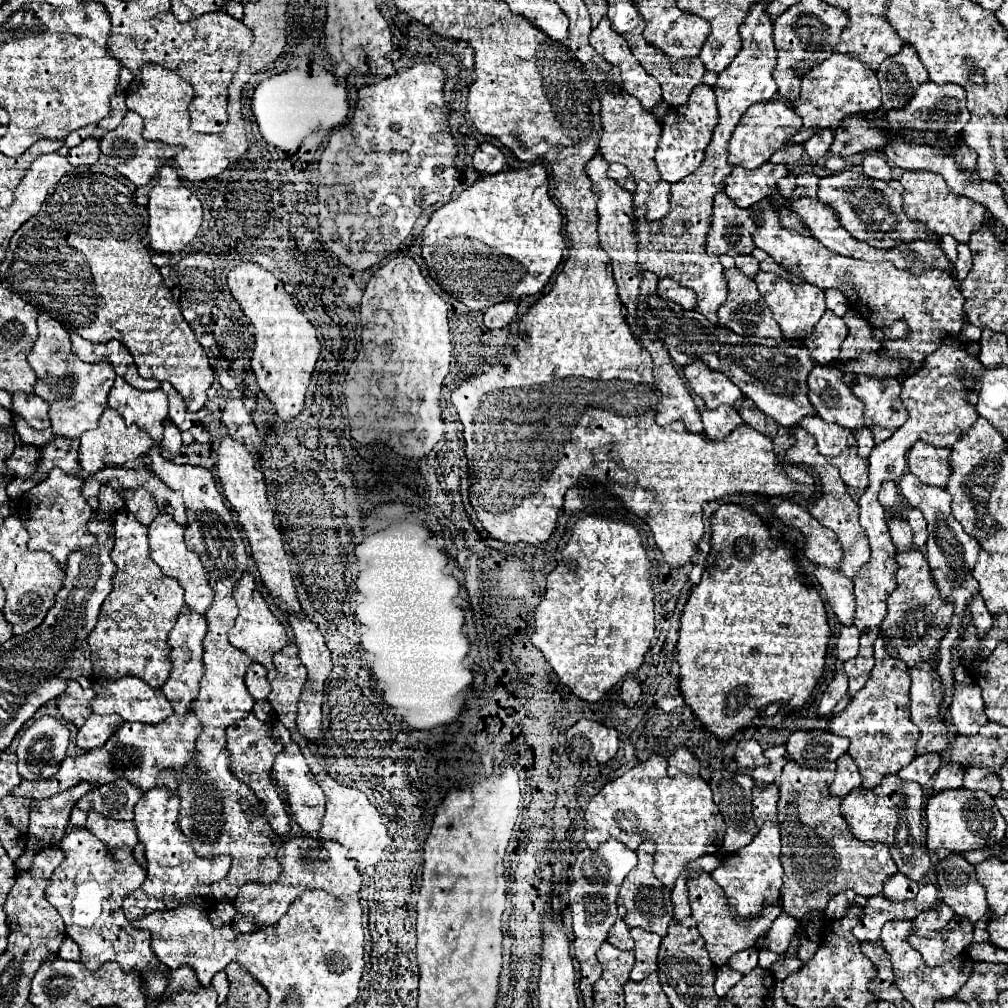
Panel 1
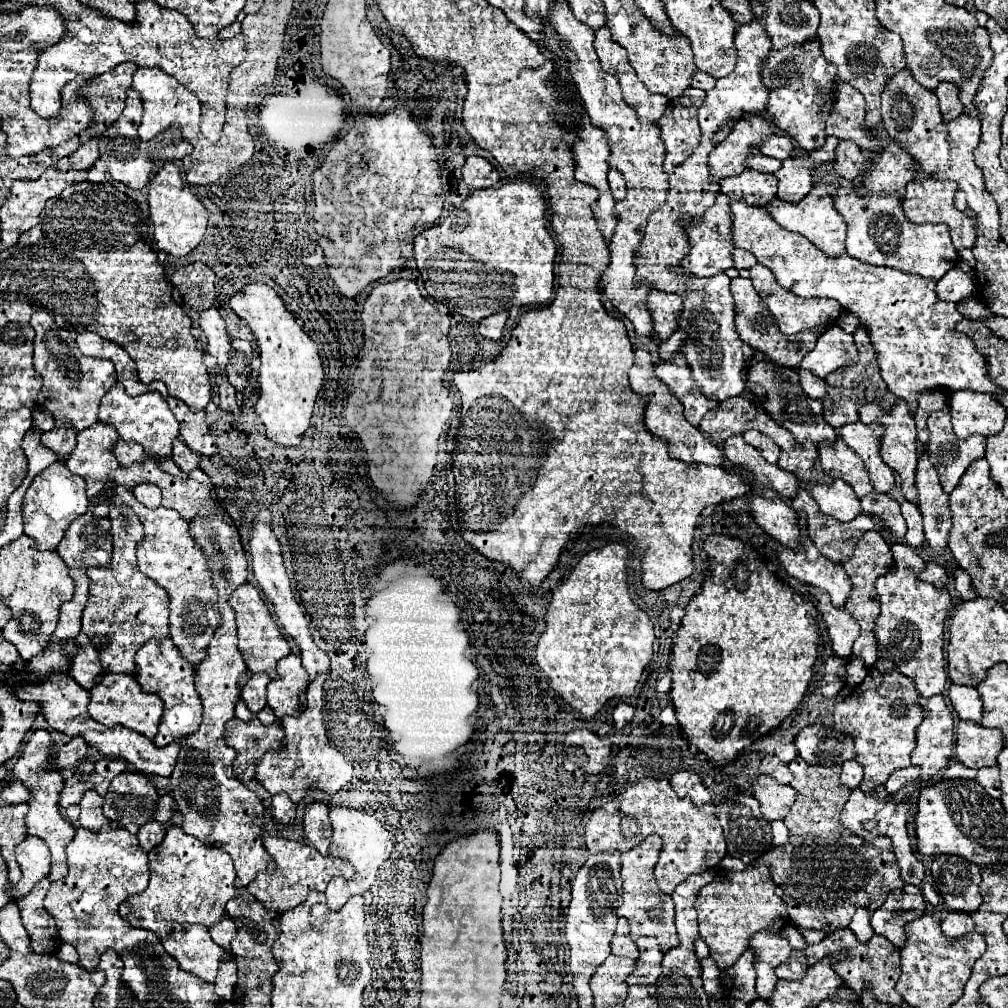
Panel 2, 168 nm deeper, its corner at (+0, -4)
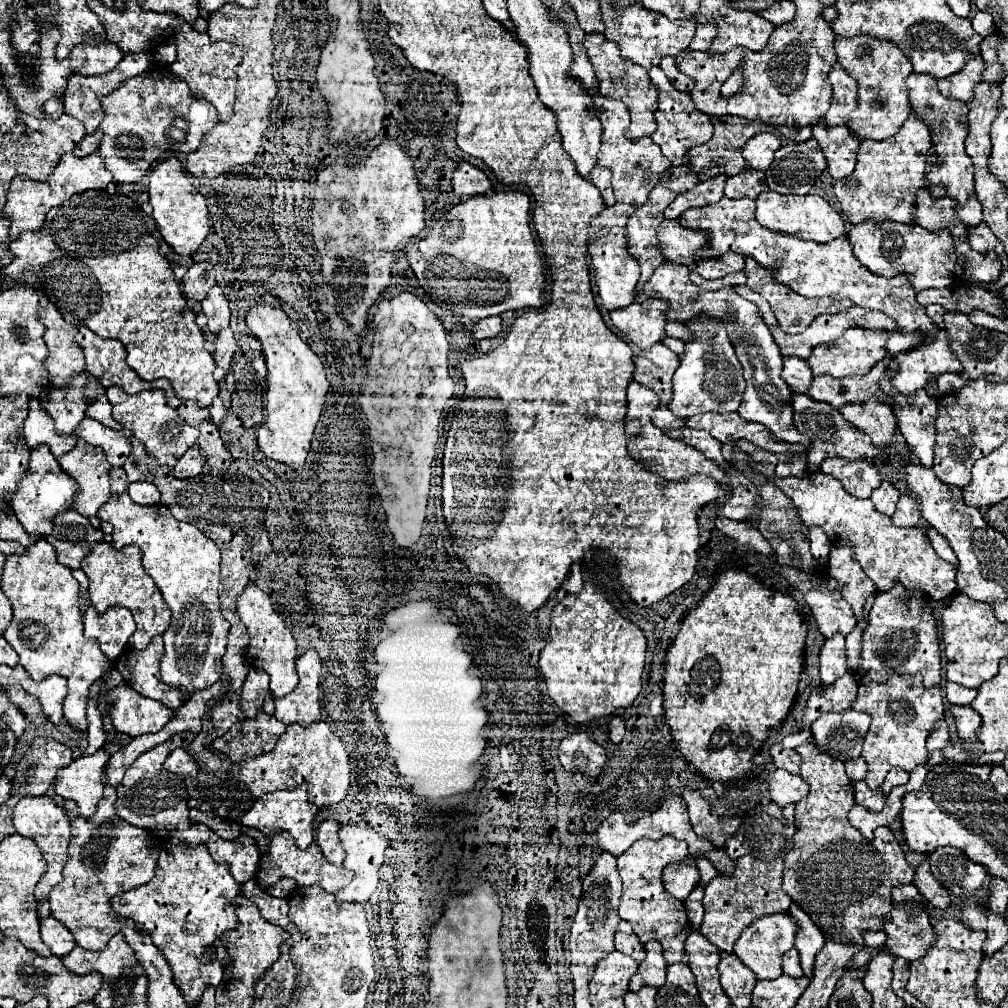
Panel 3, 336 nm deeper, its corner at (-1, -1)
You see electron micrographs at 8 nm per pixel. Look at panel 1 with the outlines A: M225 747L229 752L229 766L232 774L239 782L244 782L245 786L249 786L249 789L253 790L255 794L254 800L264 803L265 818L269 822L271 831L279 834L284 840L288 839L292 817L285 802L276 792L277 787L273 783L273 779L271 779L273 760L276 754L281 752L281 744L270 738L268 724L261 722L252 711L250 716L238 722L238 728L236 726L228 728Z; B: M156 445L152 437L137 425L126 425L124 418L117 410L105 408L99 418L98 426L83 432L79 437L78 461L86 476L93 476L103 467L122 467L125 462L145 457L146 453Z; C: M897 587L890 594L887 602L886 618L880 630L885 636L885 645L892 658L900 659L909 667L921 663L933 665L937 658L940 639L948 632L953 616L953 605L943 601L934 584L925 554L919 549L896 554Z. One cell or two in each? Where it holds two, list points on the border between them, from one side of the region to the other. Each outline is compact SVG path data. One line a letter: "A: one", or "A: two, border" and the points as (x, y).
A: one
B: one
C: one

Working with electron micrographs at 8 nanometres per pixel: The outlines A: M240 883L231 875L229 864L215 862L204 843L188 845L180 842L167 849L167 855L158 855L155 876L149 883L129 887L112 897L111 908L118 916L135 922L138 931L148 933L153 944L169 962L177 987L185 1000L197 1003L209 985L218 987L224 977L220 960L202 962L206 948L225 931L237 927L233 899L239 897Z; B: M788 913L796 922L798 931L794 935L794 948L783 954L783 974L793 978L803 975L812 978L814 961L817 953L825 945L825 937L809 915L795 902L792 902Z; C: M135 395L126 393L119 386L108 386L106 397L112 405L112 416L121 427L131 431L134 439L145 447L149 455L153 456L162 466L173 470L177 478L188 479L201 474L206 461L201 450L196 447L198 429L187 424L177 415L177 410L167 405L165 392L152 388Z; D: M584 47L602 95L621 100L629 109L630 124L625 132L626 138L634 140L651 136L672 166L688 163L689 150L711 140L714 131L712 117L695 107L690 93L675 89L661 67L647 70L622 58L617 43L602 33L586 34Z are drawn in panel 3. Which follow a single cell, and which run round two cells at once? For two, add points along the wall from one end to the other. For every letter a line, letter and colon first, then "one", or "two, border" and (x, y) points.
A: one
B: two, border (793, 948), (797, 951), (800, 967), (804, 974)
C: two, border (195, 446), (191, 446), (176, 461), (172, 469)
D: two, border (648, 70), (648, 76), (658, 91), (658, 104), (654, 114), (655, 127), (650, 135)

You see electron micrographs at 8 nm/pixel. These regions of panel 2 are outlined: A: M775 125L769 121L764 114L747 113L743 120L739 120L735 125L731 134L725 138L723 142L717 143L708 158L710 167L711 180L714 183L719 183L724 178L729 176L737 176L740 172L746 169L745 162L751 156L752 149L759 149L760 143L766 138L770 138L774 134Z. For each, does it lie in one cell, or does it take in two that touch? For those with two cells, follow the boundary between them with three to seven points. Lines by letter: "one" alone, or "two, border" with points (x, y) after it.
A: one

